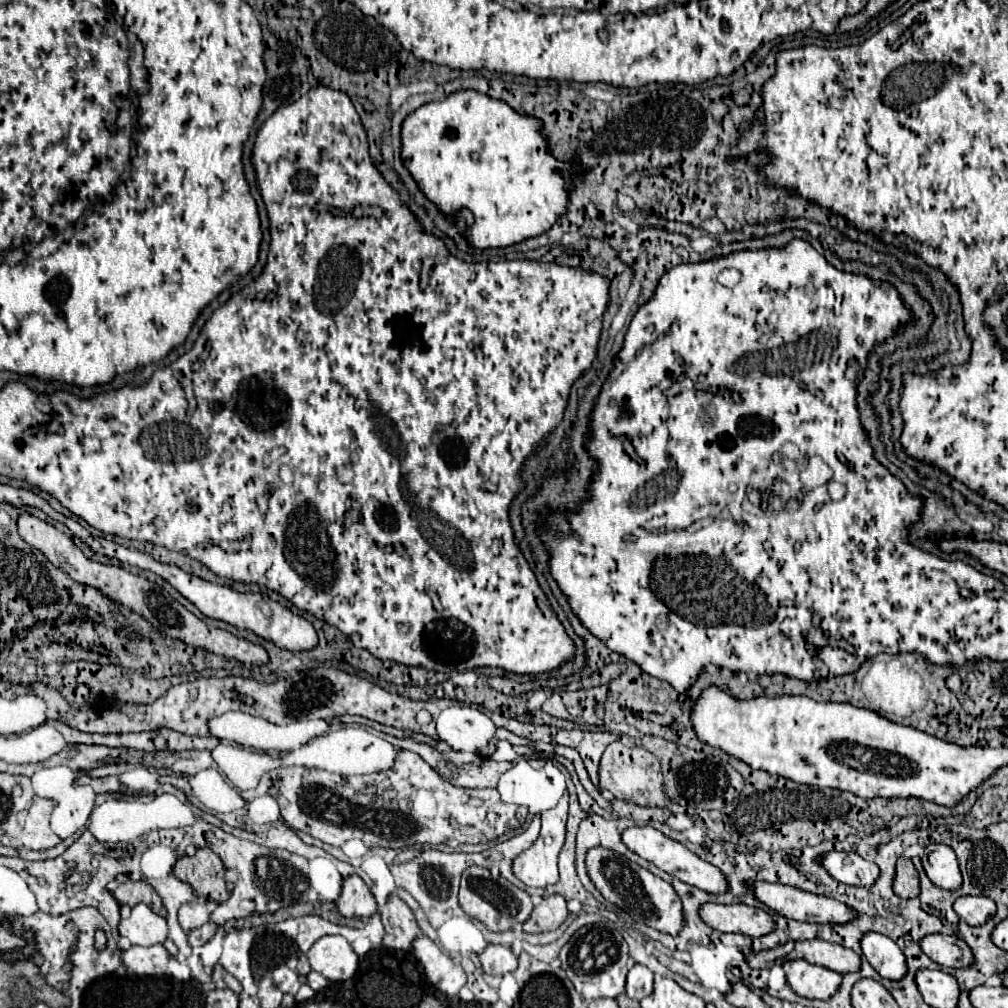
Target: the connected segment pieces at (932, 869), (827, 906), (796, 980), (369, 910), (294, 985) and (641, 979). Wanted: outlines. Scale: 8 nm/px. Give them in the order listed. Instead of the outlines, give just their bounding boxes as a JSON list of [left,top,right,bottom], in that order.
[[921,844,961,890],[753,882,857,924],[783,960,843,1000],[337,874,377,918],[272,963,301,996],[627,964,653,1000]]

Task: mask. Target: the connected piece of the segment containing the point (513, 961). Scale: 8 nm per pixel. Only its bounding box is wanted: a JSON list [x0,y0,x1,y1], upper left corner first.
[479,944,517,974]

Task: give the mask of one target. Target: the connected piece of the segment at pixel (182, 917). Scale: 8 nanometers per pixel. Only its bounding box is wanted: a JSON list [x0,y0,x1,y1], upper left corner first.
[179,904,209,932]

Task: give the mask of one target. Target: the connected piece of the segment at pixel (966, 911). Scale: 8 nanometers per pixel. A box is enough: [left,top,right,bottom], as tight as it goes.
[953,896,997,926]

